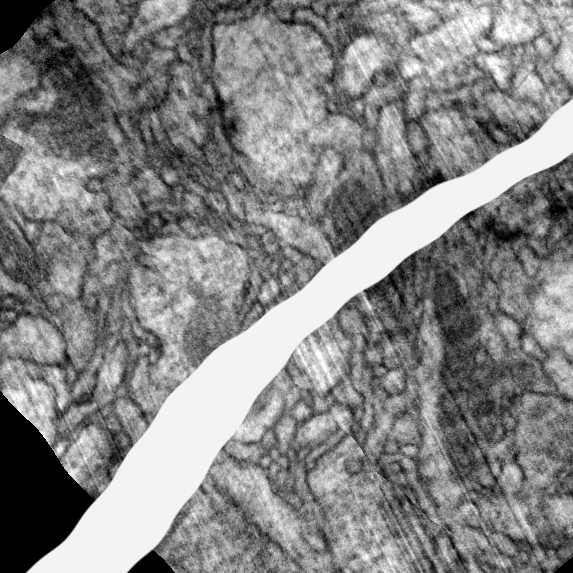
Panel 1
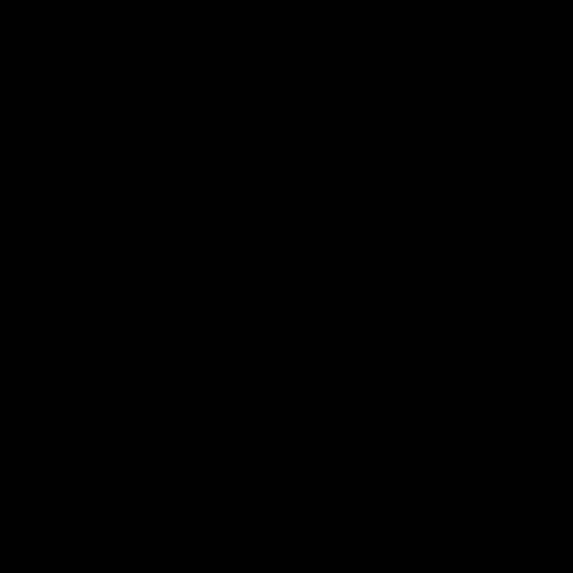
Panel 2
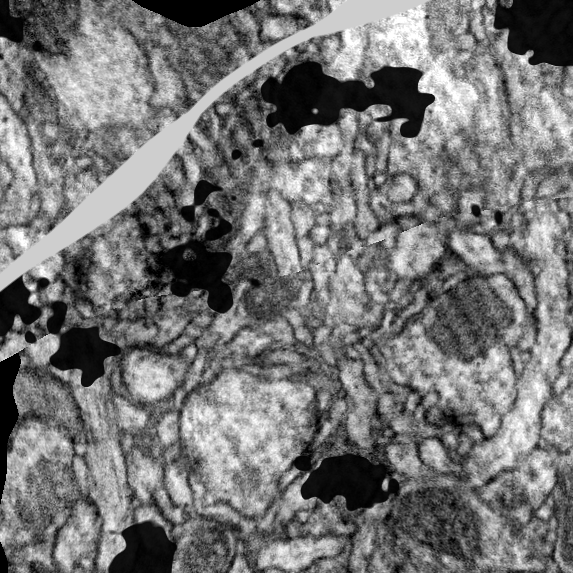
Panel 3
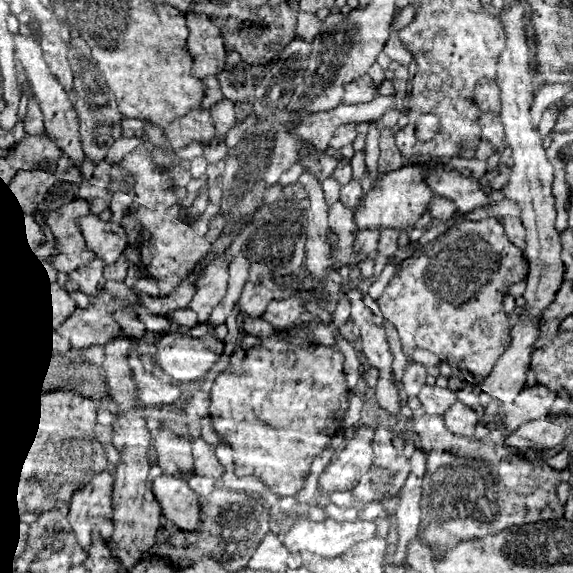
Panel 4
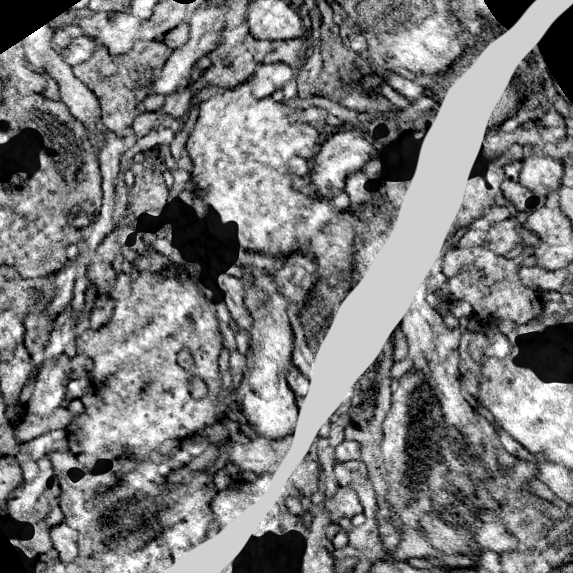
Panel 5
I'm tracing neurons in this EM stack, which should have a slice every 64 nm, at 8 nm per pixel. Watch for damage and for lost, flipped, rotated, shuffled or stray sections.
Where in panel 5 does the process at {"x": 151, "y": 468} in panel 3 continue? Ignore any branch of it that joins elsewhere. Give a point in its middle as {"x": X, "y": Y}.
{"x": 288, "y": 51}

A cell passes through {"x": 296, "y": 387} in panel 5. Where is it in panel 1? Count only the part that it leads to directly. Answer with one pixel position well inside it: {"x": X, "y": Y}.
{"x": 350, "y": 321}

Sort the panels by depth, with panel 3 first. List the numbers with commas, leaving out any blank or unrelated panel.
3, 4, 1, 5

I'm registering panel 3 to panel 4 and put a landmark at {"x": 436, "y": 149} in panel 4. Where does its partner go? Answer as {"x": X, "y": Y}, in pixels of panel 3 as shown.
{"x": 415, "y": 211}

